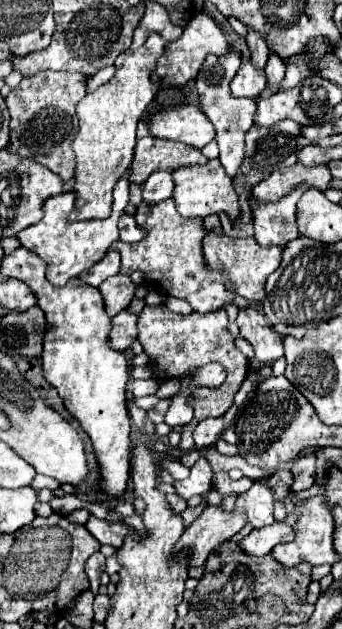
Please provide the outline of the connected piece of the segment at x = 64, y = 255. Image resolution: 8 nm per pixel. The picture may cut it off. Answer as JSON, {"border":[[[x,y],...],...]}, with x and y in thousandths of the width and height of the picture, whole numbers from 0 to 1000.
{"border":[[[365,277],[336,302],[330,302],[330,337],[319,347],[307,350],[260,350],[260,353],[202,353],[202,337],[213,334],[219,324],[219,308],[196,305],[196,308],[173,308],[173,312],[149,312],[149,318],[137,318],[137,324],[126,324],[126,347],[96,356],[91,362],[73,362],[67,369],[50,372],[50,382],[61,385],[67,394],[102,401],[114,410],[126,410],[137,417],[137,445],[155,455],[190,455],[196,445],[231,439],[243,429],[266,426],[272,420],[284,420],[313,394],[348,382],[348,343],[365,340],[365,328],[377,321],[377,277]]]}

